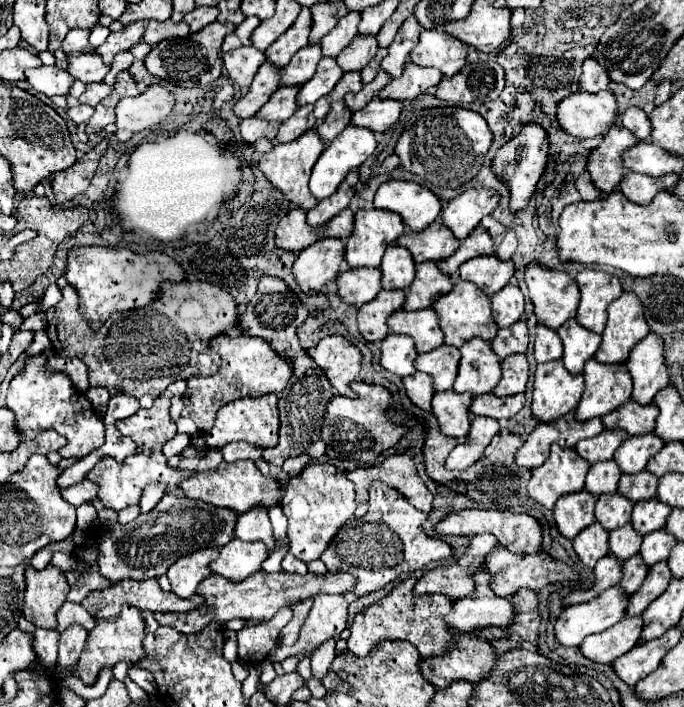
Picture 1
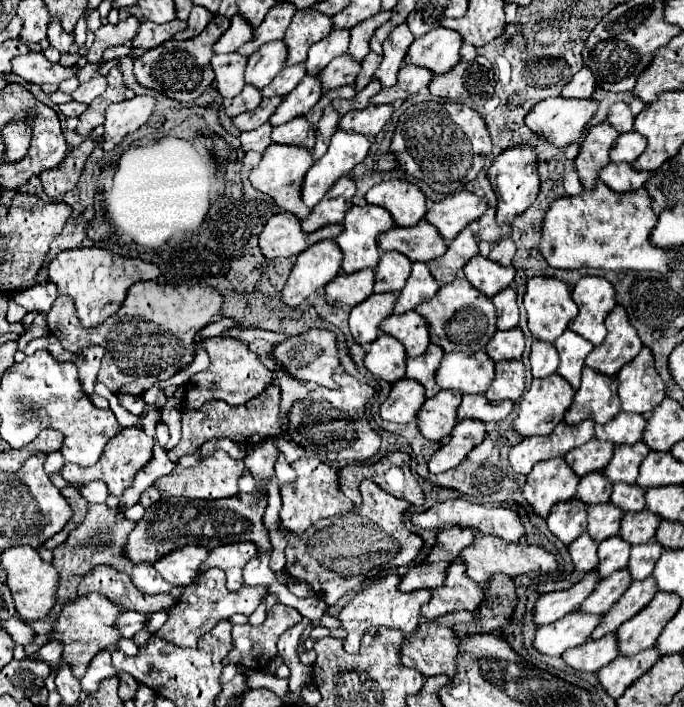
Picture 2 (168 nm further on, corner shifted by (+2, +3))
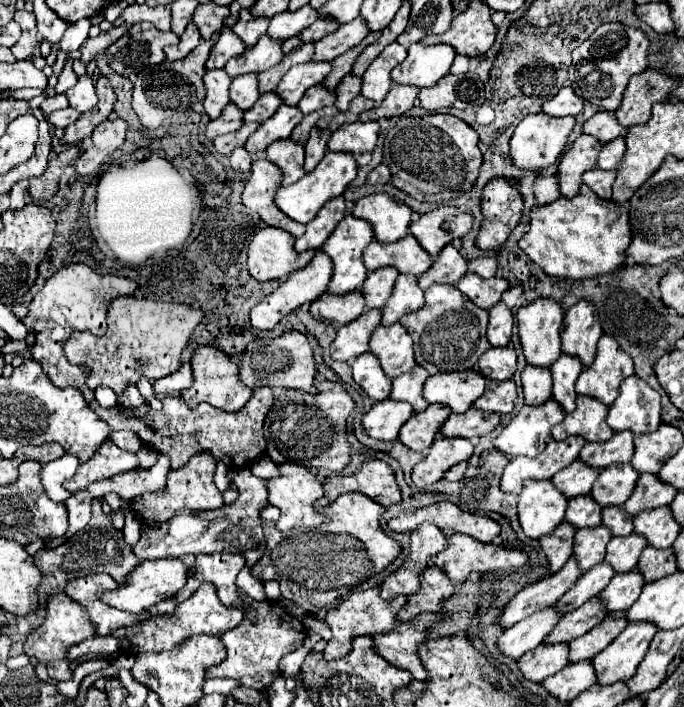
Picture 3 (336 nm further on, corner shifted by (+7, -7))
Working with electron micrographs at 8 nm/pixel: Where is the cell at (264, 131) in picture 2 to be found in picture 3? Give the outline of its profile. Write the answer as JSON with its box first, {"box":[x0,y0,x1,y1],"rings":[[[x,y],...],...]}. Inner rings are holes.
{"box":[231,148,253,172],"rings":[[[235,148],[233,150],[233,154],[231,154],[231,166],[233,166],[233,170],[245,170],[245,172],[249,172],[251,164],[253,164],[253,158],[251,158],[251,154],[245,148]]]}

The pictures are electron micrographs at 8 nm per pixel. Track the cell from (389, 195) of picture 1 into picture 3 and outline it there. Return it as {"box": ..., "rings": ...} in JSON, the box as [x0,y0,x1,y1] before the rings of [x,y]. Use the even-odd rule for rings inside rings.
{"box":[351,194,413,242],"rings":[[[371,194],[361,198],[351,214],[371,222],[379,242],[395,242],[407,236],[413,210],[389,194]]]}

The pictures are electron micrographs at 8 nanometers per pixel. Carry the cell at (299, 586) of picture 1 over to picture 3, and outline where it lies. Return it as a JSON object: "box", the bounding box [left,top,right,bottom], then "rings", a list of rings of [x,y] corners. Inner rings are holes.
{"box":[113,584,245,654],"rings":[[[201,584],[197,592],[191,594],[185,602],[181,602],[171,616],[153,616],[145,624],[135,624],[113,632],[113,636],[121,636],[121,652],[125,654],[139,654],[139,652],[165,652],[181,646],[185,640],[197,634],[223,634],[227,630],[237,628],[241,624],[245,612],[237,606],[225,606],[217,598],[217,590],[213,584]]]}

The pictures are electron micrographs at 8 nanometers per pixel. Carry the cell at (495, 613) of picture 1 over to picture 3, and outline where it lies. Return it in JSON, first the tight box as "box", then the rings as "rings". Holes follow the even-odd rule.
{"box":[397,566,455,622],"rings":[[[429,566],[423,576],[421,592],[409,596],[409,604],[397,614],[399,622],[411,622],[423,612],[441,612],[443,604],[453,596],[455,584],[437,566]]]}

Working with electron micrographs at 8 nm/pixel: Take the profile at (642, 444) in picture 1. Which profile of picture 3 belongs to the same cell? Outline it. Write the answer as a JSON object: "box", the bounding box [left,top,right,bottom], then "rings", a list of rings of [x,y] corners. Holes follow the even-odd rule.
{"box":[591,464,639,506],"rings":[[[611,464],[601,470],[591,494],[601,506],[623,506],[631,496],[637,478],[639,472],[631,468],[631,464]]]}

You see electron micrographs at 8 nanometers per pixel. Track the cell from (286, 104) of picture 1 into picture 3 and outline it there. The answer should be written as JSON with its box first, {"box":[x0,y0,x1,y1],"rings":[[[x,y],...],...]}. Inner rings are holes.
{"box":[213,122,259,156],"rings":[[[259,122],[243,124],[237,132],[217,136],[217,138],[213,140],[213,144],[215,144],[217,152],[221,152],[221,154],[227,154],[227,156],[229,156],[237,146],[243,146],[243,144],[245,144],[245,140],[247,140],[247,138],[253,134],[253,130],[257,130],[257,128],[259,128]]]}

